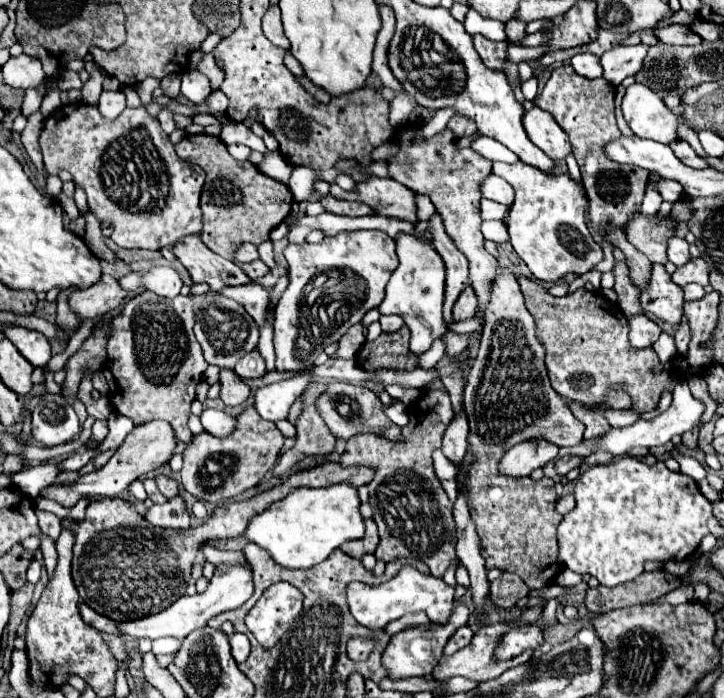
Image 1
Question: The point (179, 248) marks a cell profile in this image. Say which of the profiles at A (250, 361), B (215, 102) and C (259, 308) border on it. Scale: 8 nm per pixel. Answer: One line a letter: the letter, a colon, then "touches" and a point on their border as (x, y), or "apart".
A: apart
B: apart
C: touches (235, 285)

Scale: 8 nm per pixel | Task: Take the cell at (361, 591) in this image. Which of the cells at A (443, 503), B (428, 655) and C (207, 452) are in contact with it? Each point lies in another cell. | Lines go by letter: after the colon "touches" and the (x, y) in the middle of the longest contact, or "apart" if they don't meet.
A: touches (436, 574)
B: touches (448, 616)
C: apart

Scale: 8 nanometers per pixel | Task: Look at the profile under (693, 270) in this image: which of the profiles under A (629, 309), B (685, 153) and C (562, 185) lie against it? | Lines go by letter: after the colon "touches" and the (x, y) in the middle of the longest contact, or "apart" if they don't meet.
A: apart
B: apart
C: apart

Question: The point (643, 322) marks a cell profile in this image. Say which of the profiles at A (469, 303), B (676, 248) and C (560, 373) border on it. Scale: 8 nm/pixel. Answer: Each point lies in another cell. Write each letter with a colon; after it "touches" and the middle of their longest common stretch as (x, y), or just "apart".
A: apart
B: apart
C: touches (628, 337)

